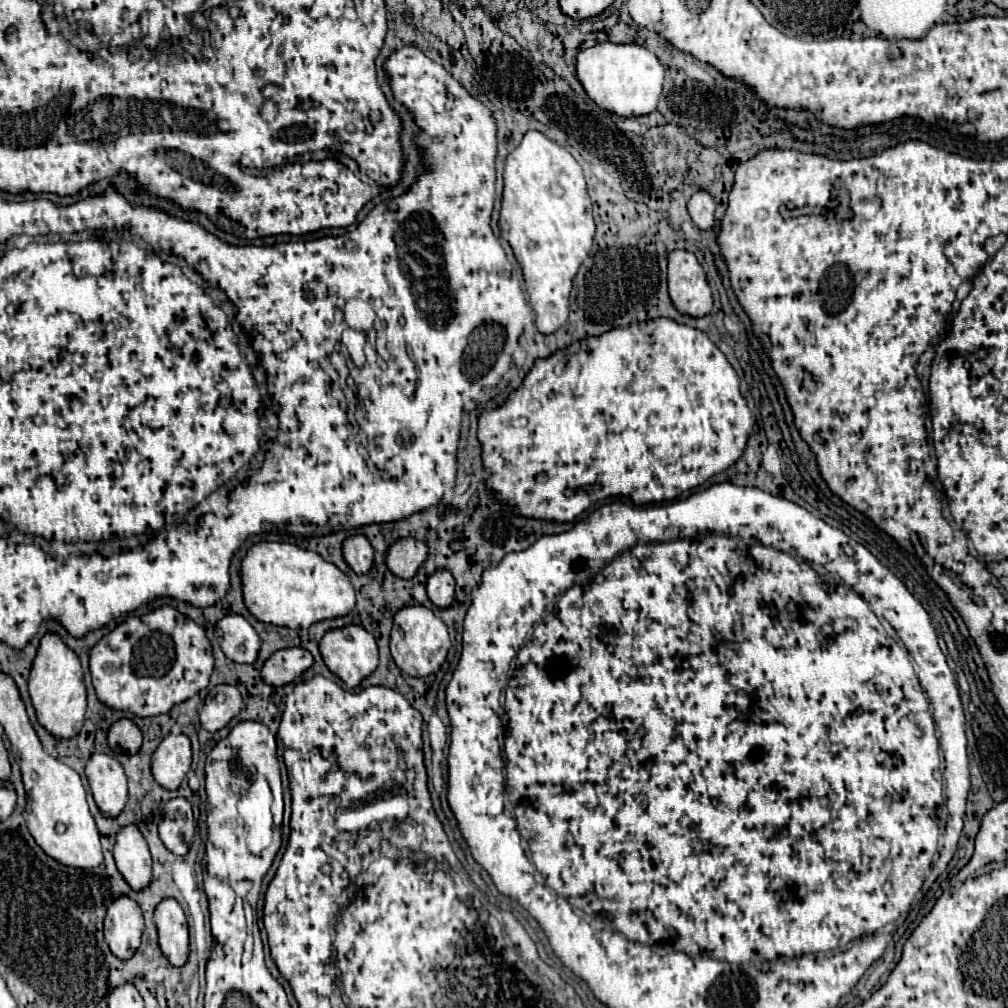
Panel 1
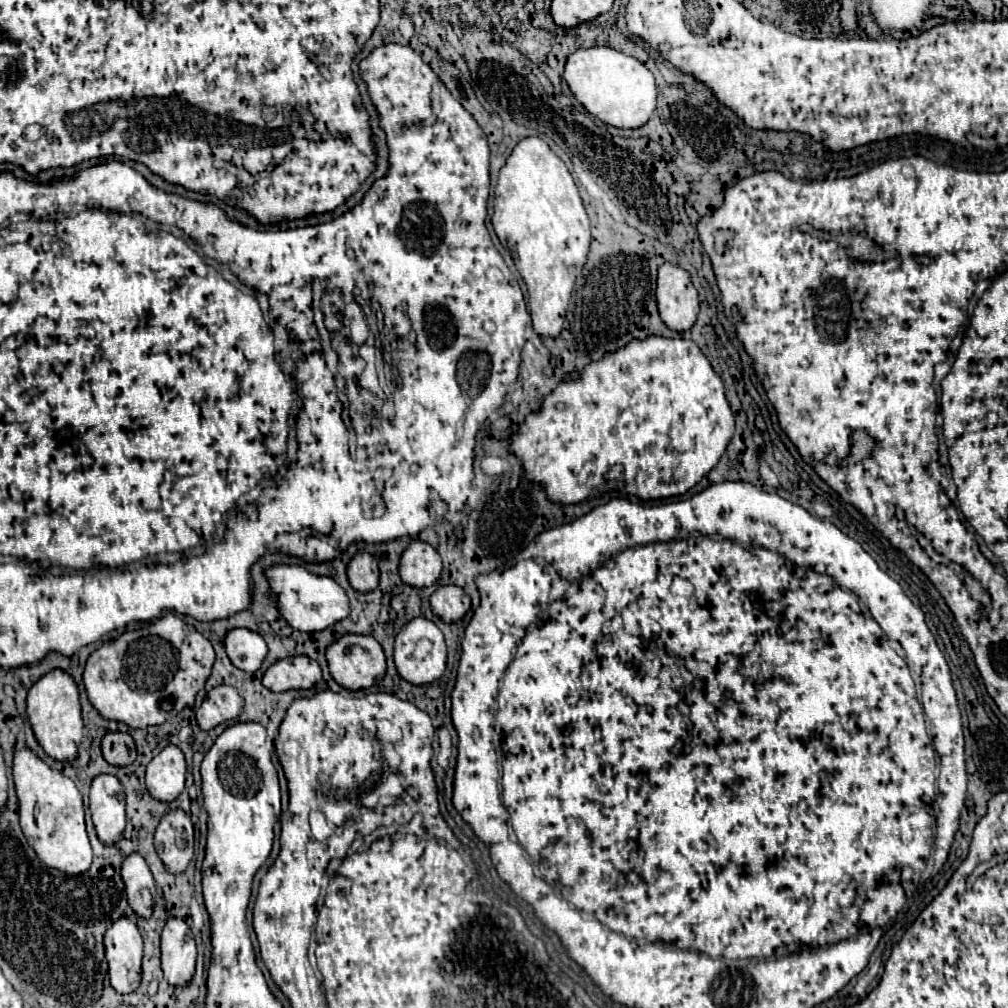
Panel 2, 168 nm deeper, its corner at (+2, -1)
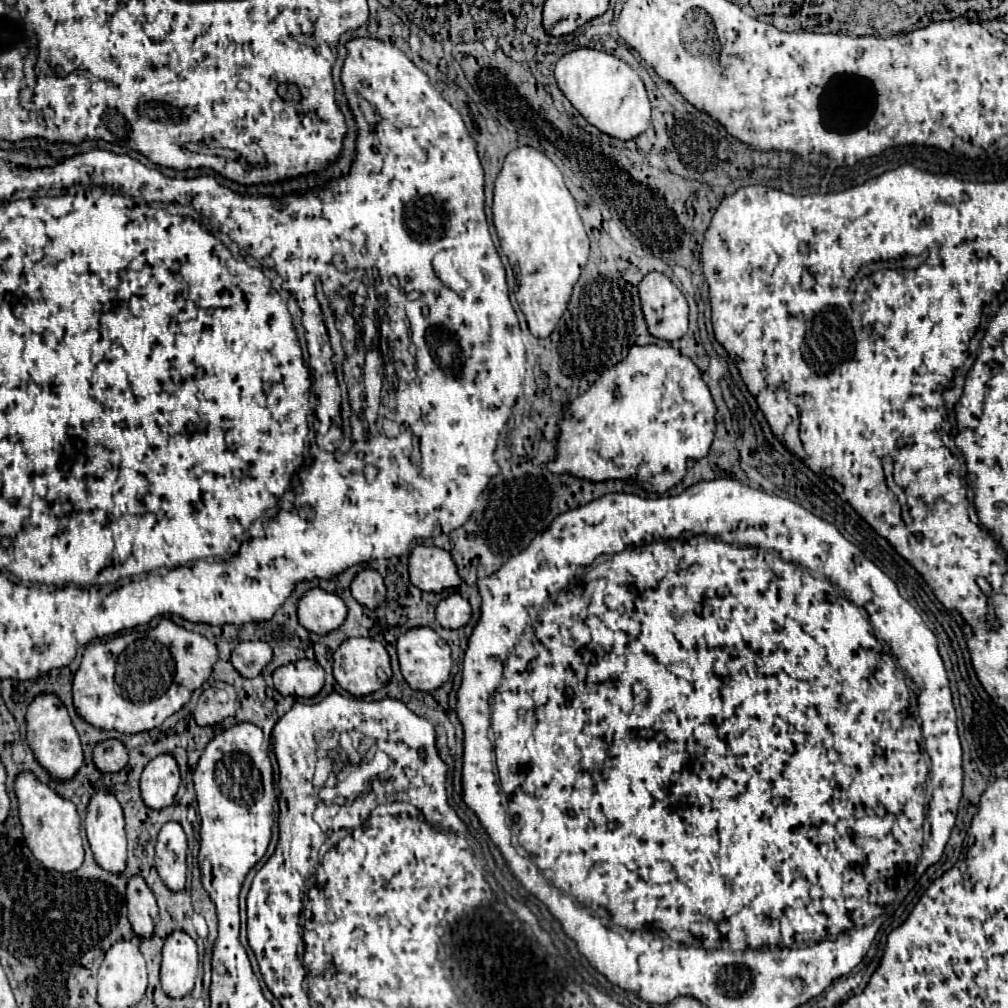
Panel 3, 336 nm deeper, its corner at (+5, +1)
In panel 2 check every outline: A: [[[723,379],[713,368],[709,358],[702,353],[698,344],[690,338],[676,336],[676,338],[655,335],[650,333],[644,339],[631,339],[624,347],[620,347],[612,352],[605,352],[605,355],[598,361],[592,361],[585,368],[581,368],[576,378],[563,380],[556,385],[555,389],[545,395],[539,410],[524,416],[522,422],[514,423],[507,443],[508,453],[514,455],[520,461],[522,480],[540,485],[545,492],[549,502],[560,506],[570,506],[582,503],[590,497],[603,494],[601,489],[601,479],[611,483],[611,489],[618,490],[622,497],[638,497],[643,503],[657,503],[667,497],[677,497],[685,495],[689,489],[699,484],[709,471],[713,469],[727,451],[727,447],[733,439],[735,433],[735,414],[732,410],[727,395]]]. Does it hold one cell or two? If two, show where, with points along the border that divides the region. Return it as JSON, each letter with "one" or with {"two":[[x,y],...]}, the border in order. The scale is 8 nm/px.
{"A":"one"}

